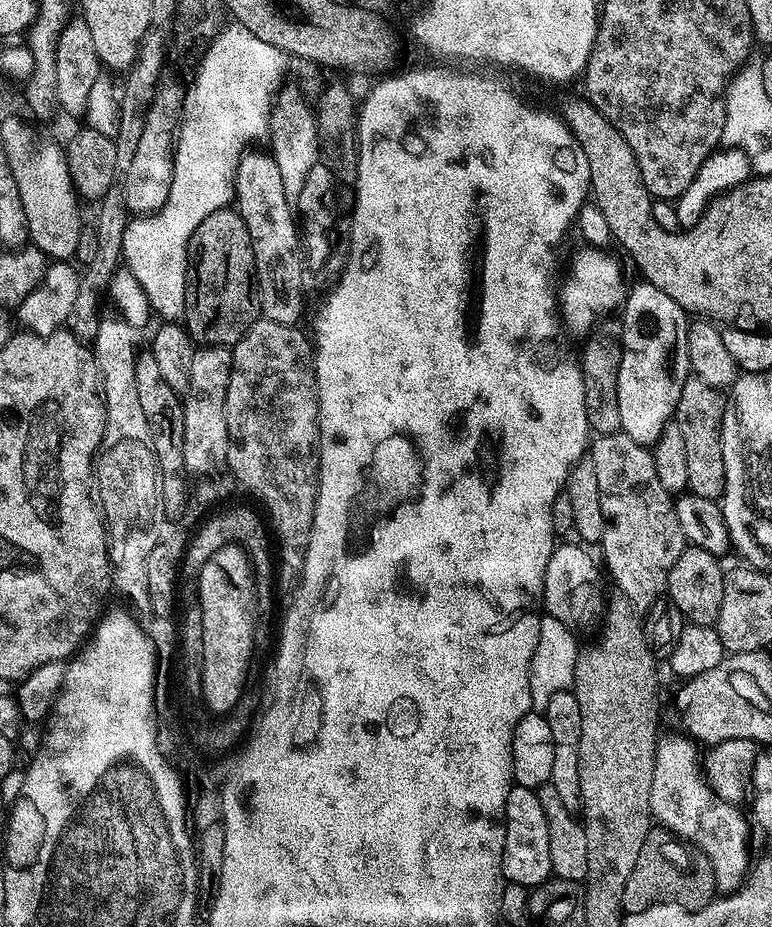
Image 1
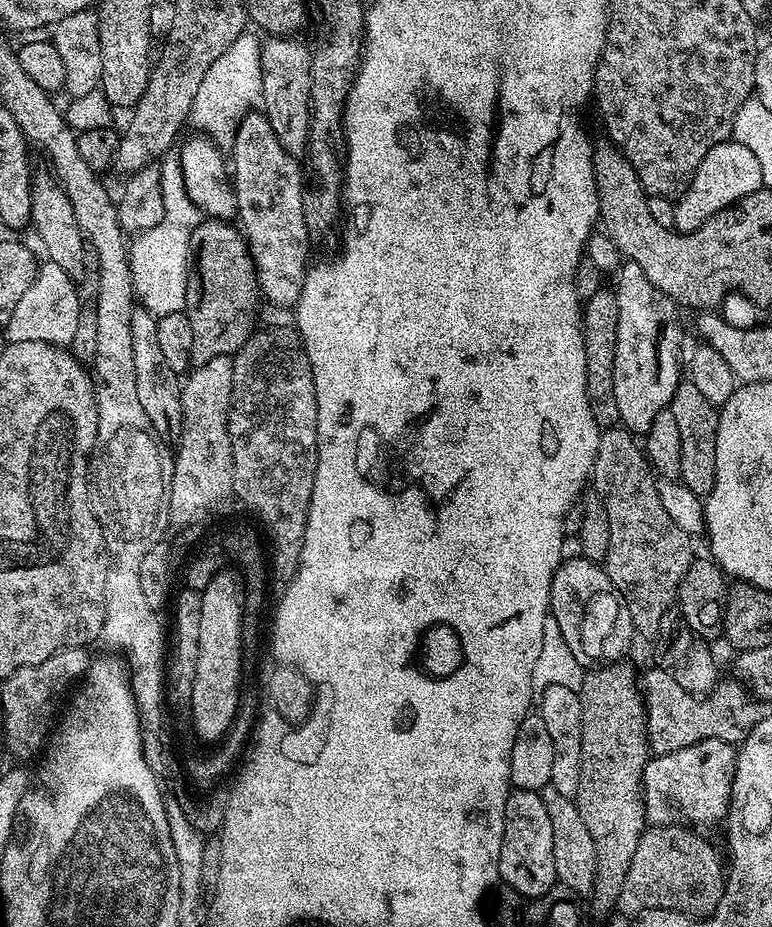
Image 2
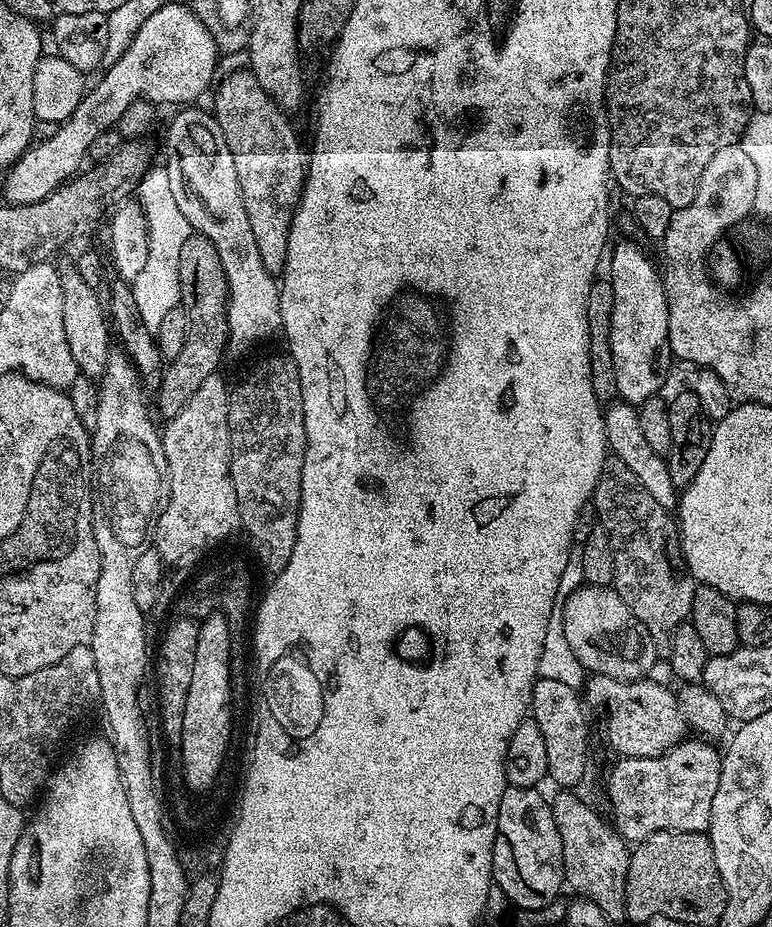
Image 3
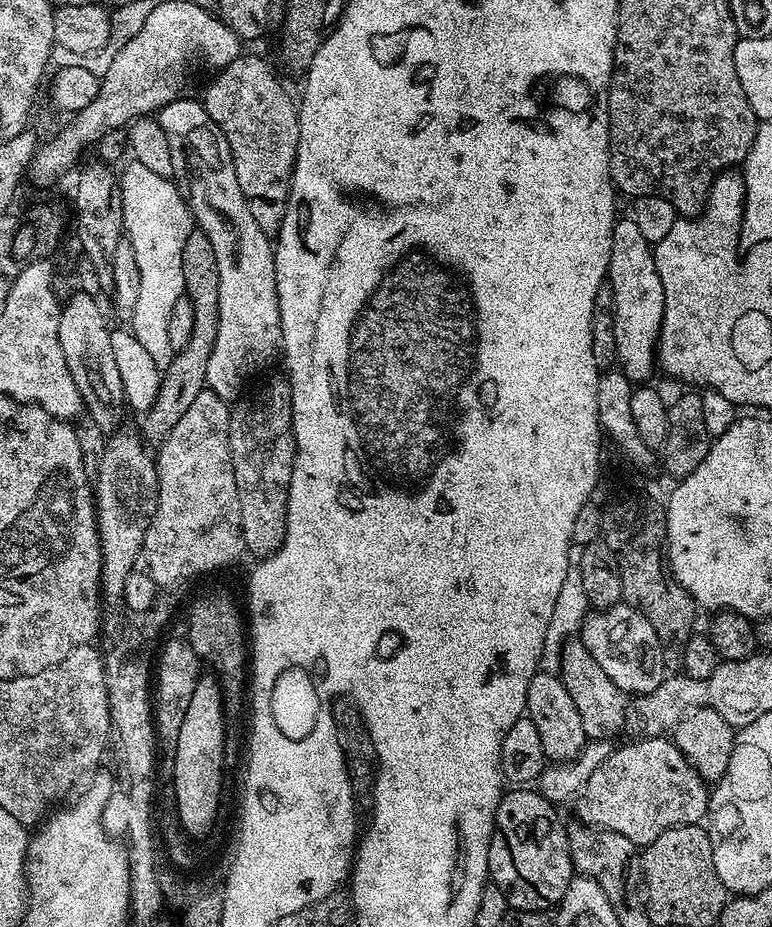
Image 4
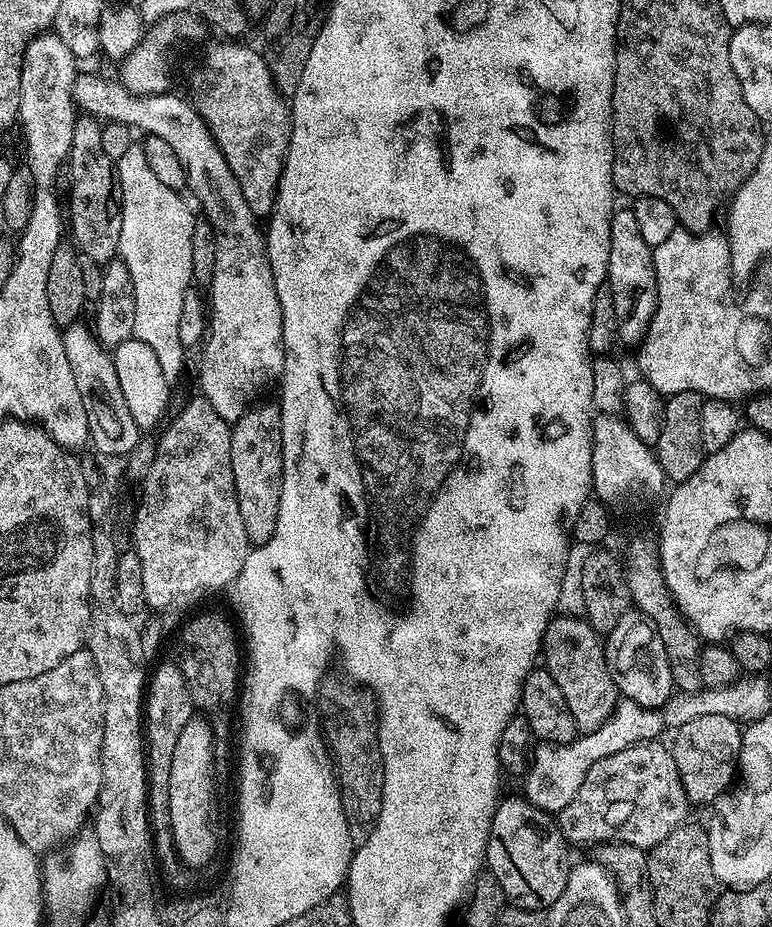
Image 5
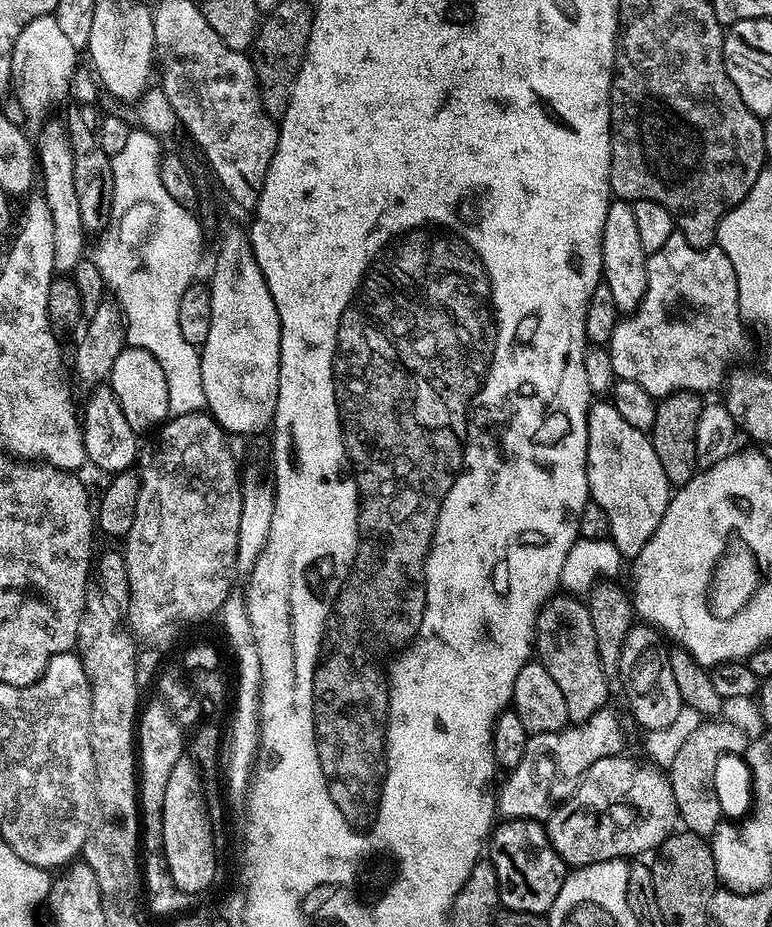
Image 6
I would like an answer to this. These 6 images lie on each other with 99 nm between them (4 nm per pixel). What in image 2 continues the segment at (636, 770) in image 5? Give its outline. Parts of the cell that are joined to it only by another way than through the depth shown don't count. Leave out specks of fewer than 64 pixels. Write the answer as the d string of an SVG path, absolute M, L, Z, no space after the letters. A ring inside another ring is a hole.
M706 738L691 744L684 749L664 755L653 755L644 767L643 797L647 823L652 826L668 826L675 816L685 816L693 825L708 824L711 820L725 819L728 811L728 800L732 797L732 779L736 773L735 743L723 741L720 738Z

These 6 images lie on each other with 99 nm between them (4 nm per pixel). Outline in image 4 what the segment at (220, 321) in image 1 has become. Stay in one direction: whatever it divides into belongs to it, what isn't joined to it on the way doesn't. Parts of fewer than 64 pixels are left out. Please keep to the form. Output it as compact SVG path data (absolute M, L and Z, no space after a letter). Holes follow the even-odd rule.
M193 230L186 238L186 246L182 246L182 278L184 295L190 306L194 306L194 331L190 342L186 342L186 346L173 355L170 366L163 369L154 404L143 413L144 425L138 430L149 446L163 444L182 414L194 403L194 398L206 390L206 366L210 354L214 354L214 338L218 338L218 258L214 258L214 246L210 246L210 238L206 238L204 232Z

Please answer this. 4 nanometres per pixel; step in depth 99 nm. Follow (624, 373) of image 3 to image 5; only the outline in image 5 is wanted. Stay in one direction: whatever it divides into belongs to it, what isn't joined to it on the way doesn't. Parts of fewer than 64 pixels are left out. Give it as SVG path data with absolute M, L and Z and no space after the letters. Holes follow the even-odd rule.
M617 207L610 222L610 262L606 281L614 298L614 310L620 319L620 340L635 343L643 337L648 323L654 318L658 290L654 274L652 248L646 246L631 207Z

